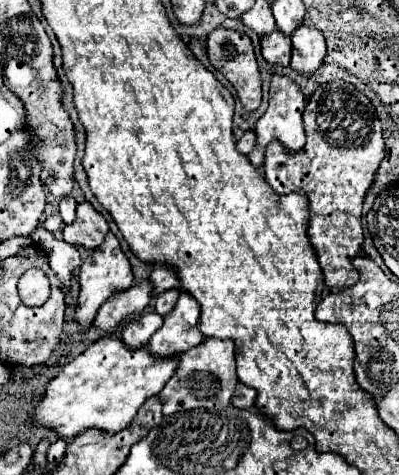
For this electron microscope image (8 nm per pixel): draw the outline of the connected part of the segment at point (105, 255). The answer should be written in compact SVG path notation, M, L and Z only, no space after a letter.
M109 232L103 244L91 252L91 258L87 260L87 264L81 264L79 284L81 284L81 292L79 292L79 302L77 302L77 322L83 326L89 326L93 322L99 306L113 294L113 290L125 290L133 284L131 264L127 256L123 254L119 240L115 238L113 232Z

